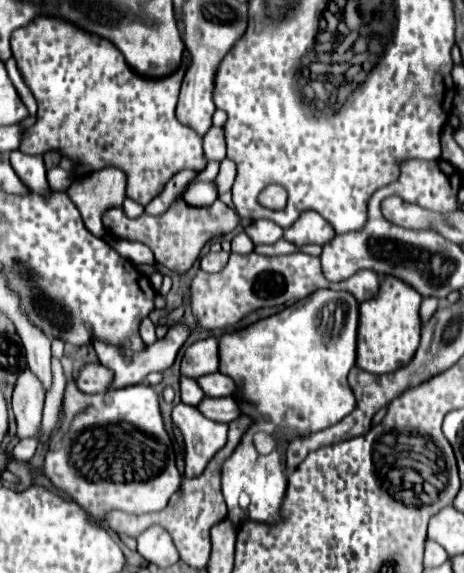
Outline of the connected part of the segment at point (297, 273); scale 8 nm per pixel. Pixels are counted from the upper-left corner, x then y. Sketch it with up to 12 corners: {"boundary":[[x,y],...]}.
{"boundary":[[306,253],[230,255],[198,271],[190,307],[198,327],[224,329],[262,307],[318,289],[380,291],[374,271],[330,283]]}

